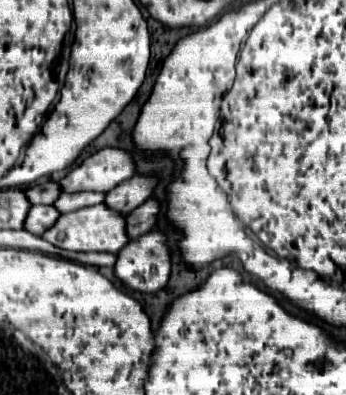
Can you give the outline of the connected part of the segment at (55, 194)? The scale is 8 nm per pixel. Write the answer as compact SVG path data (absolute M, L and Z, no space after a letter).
M44 181L24 189L24 193L32 205L52 205L60 197L60 187L54 181Z

